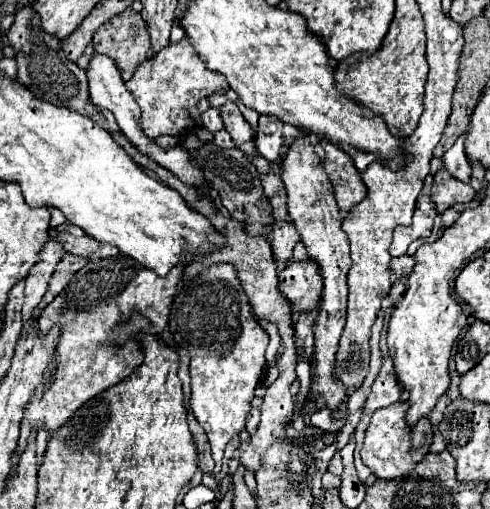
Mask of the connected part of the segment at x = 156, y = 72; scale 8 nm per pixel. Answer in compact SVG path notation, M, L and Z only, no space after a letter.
M184 38L182 42L172 42L152 58L144 60L126 82L126 88L142 108L142 130L148 138L158 138L162 134L180 136L194 130L202 142L210 142L212 132L200 126L200 112L196 104L212 92L226 92L228 84L220 72L206 70L194 48L190 48L190 42Z

